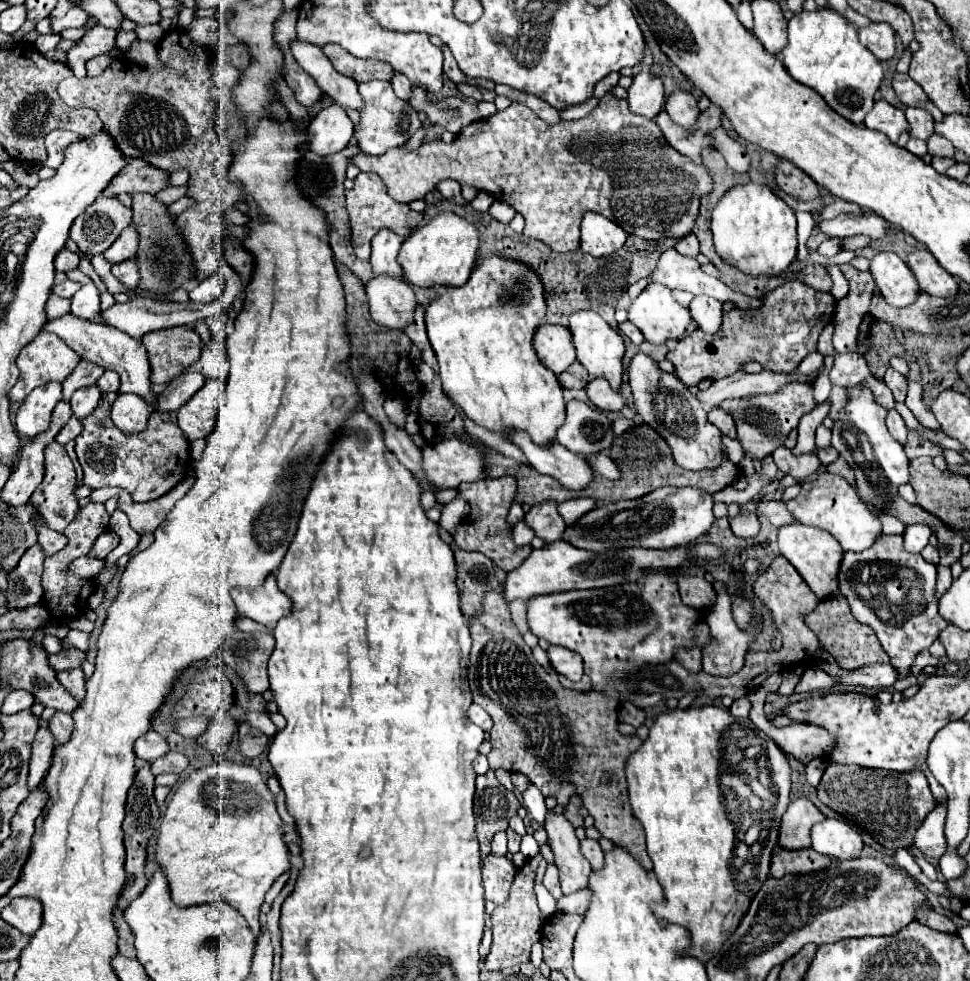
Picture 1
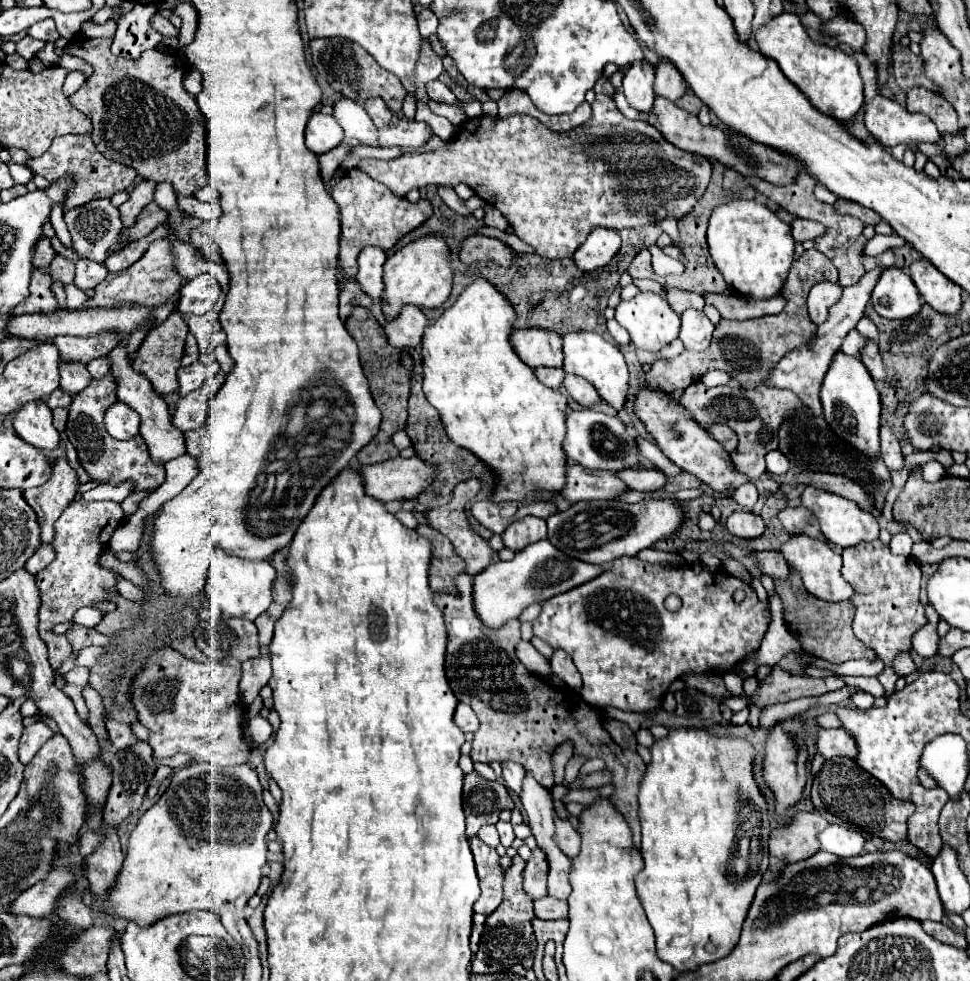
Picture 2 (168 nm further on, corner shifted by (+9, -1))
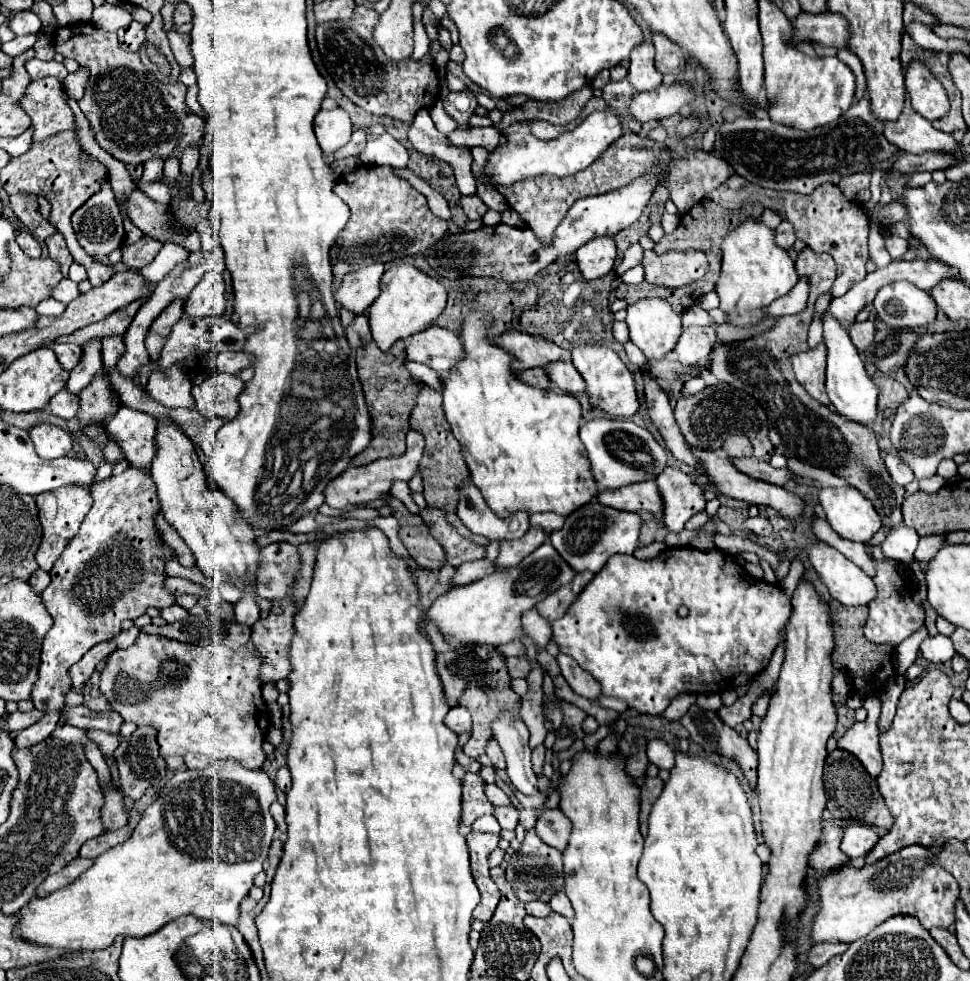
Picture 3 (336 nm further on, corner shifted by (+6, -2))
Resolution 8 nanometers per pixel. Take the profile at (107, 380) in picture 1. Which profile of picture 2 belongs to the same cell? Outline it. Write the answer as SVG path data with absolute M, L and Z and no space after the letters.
M105 357L101 359L93 359L93 363L89 363L87 371L91 373L93 379L103 379L109 373L109 361Z

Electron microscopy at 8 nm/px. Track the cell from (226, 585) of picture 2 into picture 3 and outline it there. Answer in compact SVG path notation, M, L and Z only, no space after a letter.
M168 420L158 422L156 444L158 444L158 452L152 460L150 472L158 488L160 514L186 542L186 546L196 556L198 568L208 578L216 578L216 574L222 570L232 578L232 584L244 592L244 598L234 604L236 622L252 626L260 618L260 608L254 602L250 588L244 586L242 580L234 580L234 578L244 578L248 570L258 572L260 548L254 544L252 526L238 520L238 510L234 500L224 496L224 492L210 490L206 486L206 472L196 456L196 450L178 426L174 426Z

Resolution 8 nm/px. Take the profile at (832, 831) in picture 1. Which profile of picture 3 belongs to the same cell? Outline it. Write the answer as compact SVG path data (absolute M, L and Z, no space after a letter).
M852 824L844 830L844 838L842 838L842 850L850 856L850 858L858 858L858 856L866 856L876 842L880 840L878 832L872 826L866 824Z

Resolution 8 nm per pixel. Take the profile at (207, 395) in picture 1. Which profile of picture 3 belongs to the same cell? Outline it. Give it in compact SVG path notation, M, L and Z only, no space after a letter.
M216 372L208 376L204 382L192 388L196 410L208 418L222 416L226 420L234 420L236 414L240 412L238 396L244 390L245 382L234 374L224 372Z

